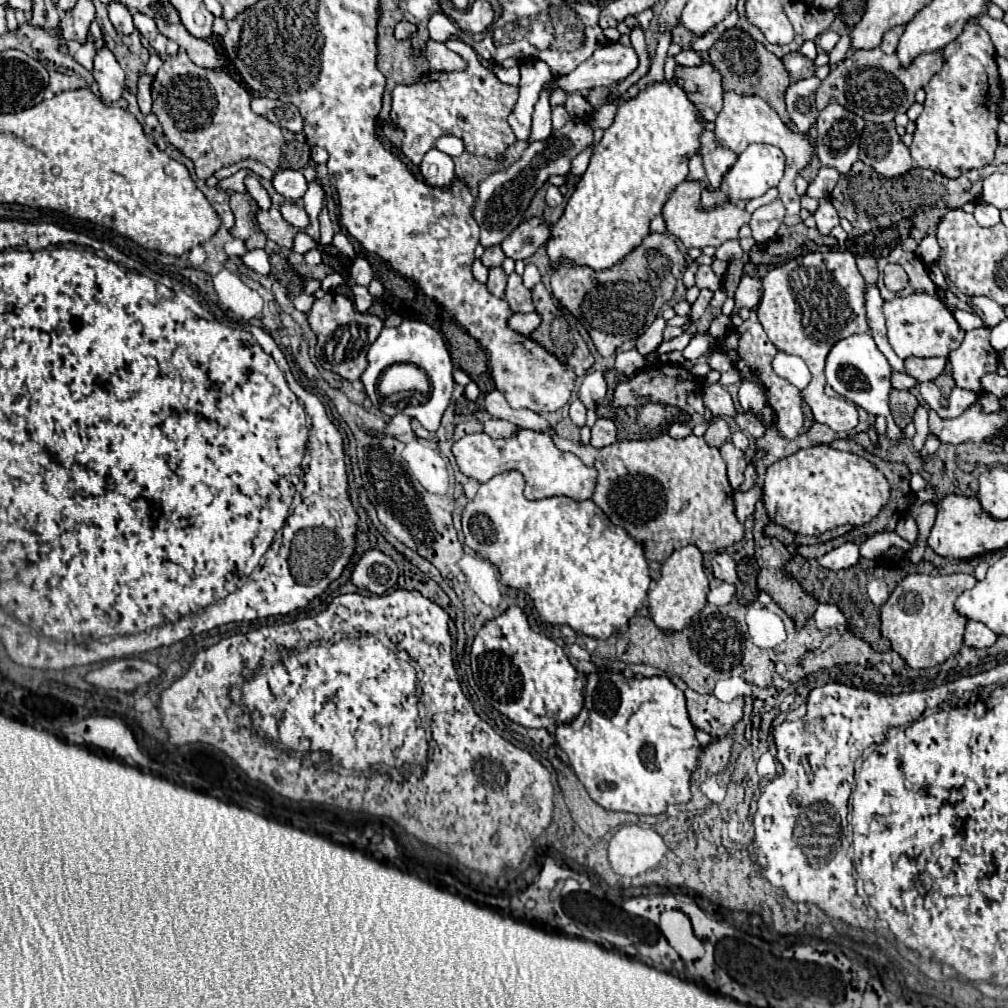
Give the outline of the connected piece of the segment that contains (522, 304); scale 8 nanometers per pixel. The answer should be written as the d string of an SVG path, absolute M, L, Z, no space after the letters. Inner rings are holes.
M511 274L507 278L507 290L505 290L505 300L509 302L509 308L513 312L533 312L533 302L531 302L531 290L523 286L523 280L519 274Z

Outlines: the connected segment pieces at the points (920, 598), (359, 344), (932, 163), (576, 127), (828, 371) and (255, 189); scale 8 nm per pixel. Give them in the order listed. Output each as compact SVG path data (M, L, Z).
M911 574L901 580L887 602L881 606L881 636L891 642L891 648L913 670L933 668L953 658L961 644L967 618L955 612L955 600L963 590L977 584L973 574Z
M323 296L321 300L317 300L307 312L307 322L317 336L315 356L319 364L349 382L359 380L359 376L367 368L367 350L377 340L383 322L373 314L357 312L353 308L353 302L345 296Z
M969 22L957 40L943 50L945 64L929 84L925 84L927 100L911 144L911 158L915 166L931 168L947 178L959 178L973 168L985 168L993 162L997 148L999 100L999 72L995 62L995 46L989 34L977 24Z
M569 120L563 128L551 132L547 140L529 142L525 152L517 162L513 162L507 170L499 170L489 174L479 184L479 194L473 206L473 218L481 228L481 246L497 246L501 244L523 220L523 214L537 194L537 190L549 180L553 174L565 176L571 168L571 160L587 146L593 144L593 130L585 120Z
M853 334L845 340L839 340L829 356L827 356L827 364L825 364L825 376L827 376L827 384L841 394L843 398L855 402L857 406L861 406L863 410L867 410L869 414L881 414L887 420L887 438L891 440L893 446L899 444L899 440L903 438L903 430L895 424L891 412L889 412L889 390L891 390L891 366L887 362L887 358L883 356L883 352L877 348L877 344L873 342L871 334Z
M247 176L245 178L245 186L247 186L247 192L251 194L251 198L259 204L259 208L267 210L271 206L271 200L269 200L269 194L267 190L259 184L259 180L255 176Z

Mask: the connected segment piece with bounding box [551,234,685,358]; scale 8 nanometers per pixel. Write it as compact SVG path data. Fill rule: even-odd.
M649 234L645 236L645 240L641 242L639 248L635 248L625 262L617 264L617 268L611 268L607 272L593 272L591 268L577 268L575 264L561 264L561 268L553 270L551 274L551 290L553 296L575 316L579 318L579 322L583 326L587 326L585 330L589 332L597 352L605 358L613 356L617 352L617 348L621 348L625 342L635 340L637 336L641 336L641 332L645 332L645 328L649 328L649 324L657 318L661 306L665 306L673 294L675 294L675 286L677 286L677 274L683 268L683 256L675 244L675 240L667 234Z

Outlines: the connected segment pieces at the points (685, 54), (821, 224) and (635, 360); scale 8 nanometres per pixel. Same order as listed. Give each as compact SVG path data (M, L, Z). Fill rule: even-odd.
M681 50L677 56L675 56L675 62L681 64L681 66L699 66L701 64L701 56L693 50Z
M827 198L819 200L819 208L815 212L815 220L817 220L817 230L821 234L829 234L839 224L837 210L833 208L833 204Z
M627 350L627 352L621 352L621 354L617 354L617 360L615 360L615 368L617 368L617 372L621 372L621 374L625 374L625 376L635 376L637 372L641 372L643 370L643 360L641 360L641 356L637 354L637 350Z

